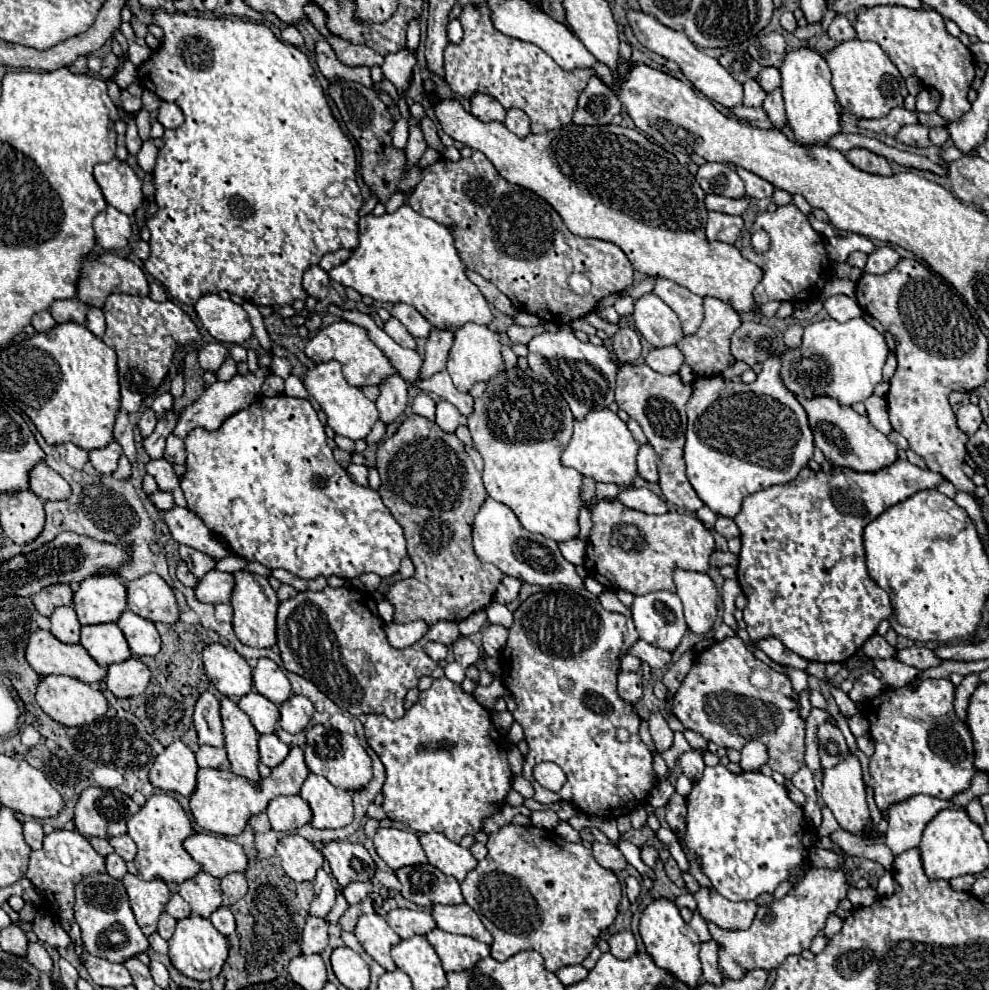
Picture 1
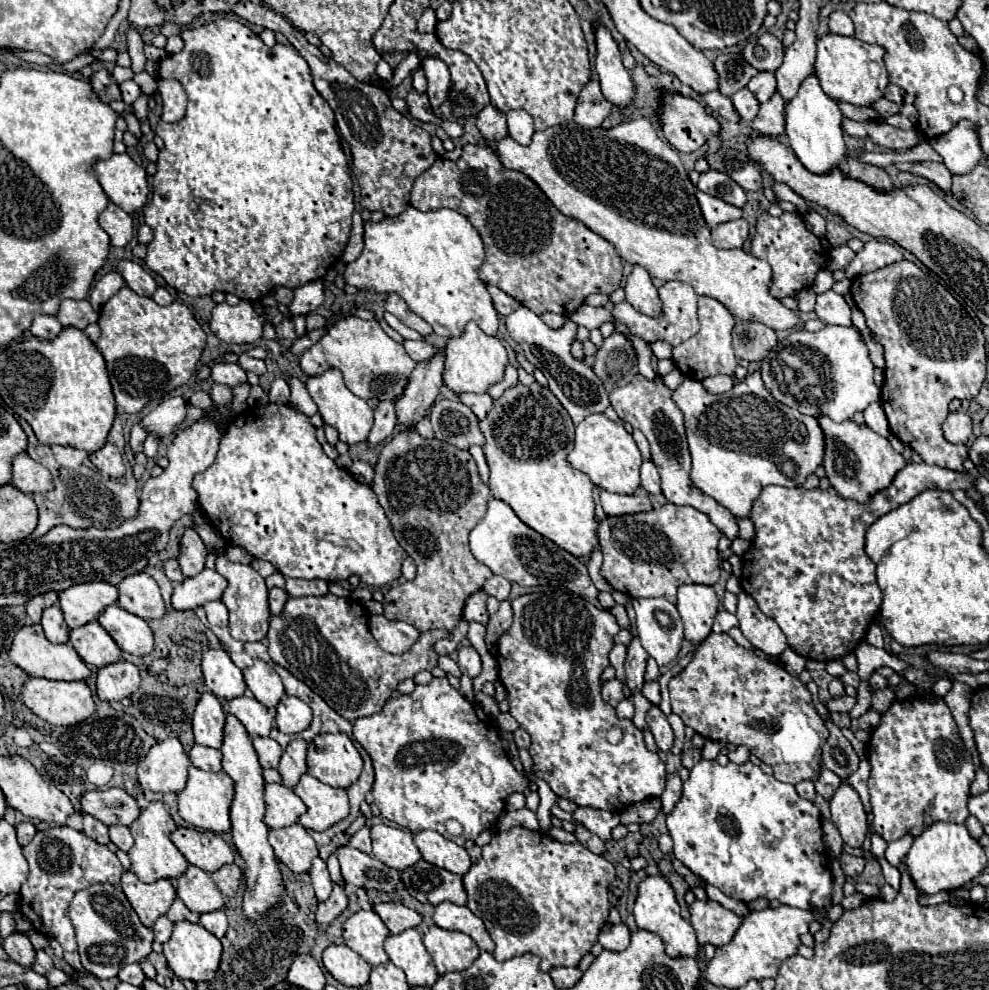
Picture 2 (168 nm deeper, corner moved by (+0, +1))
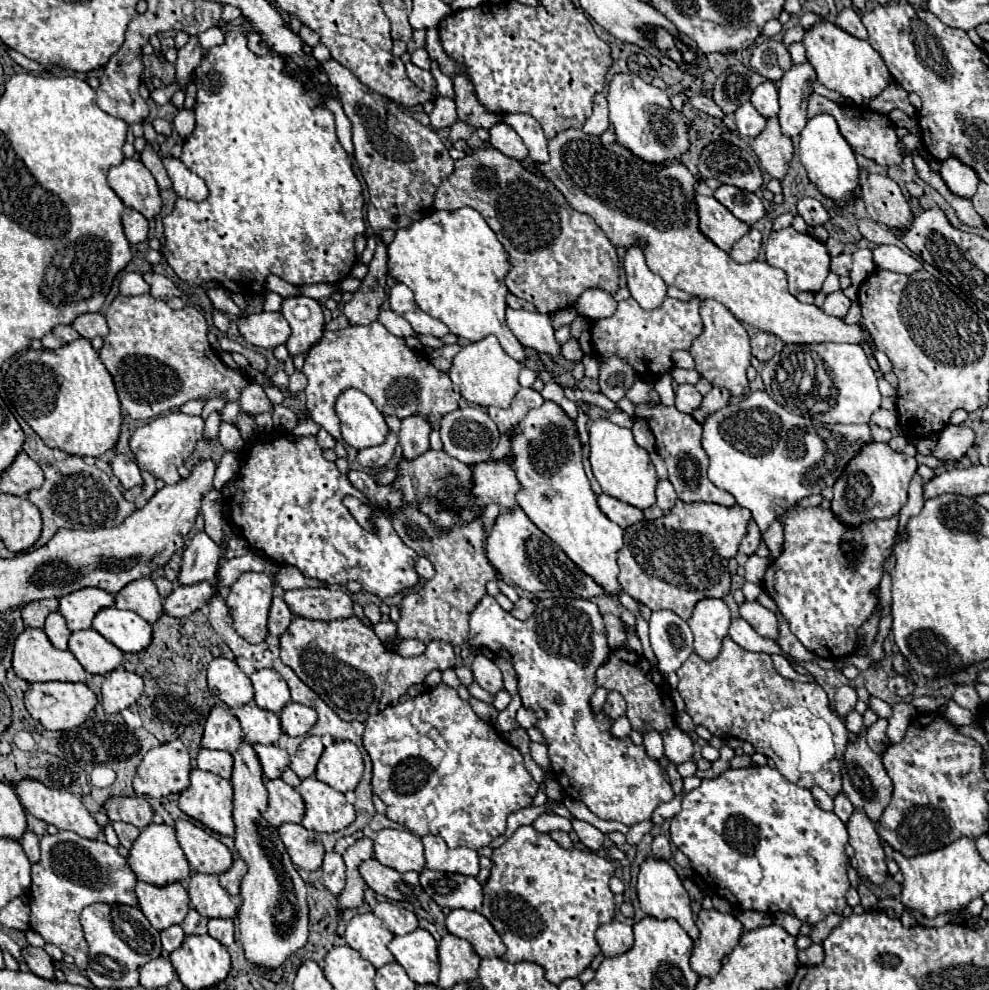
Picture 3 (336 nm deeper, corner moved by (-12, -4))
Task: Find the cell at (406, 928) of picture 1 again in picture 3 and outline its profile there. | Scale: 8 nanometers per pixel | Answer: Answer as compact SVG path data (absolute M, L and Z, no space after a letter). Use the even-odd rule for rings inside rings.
M388 901L378 903L374 907L374 915L378 915L384 921L384 927L390 929L394 935L408 935L418 927L418 917L414 915L414 911L396 907Z

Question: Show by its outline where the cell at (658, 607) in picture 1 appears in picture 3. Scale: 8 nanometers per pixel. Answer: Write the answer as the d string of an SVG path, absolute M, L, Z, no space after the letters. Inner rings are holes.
M660 609L650 617L650 643L658 659L658 671L666 677L690 657L694 635L688 623L674 611Z

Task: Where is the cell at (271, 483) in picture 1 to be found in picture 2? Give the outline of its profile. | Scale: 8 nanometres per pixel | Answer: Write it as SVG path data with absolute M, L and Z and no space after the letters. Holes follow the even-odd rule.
M266 404L242 414L242 422L228 424L214 464L194 478L200 508L226 542L248 550L254 558L268 560L284 576L342 582L356 574L364 578L364 584L380 588L400 576L400 566L408 554L396 542L372 488L356 482L348 470L338 468L324 454L314 432L308 416L286 404ZM344 540L352 546L336 544Z

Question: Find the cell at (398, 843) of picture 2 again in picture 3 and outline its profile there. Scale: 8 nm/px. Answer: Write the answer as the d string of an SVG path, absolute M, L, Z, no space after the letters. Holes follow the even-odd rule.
M382 829L374 839L374 857L400 873L404 871L422 871L426 867L424 847L420 837L410 831Z

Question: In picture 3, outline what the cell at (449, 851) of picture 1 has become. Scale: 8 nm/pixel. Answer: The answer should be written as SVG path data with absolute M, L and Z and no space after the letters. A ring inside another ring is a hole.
M426 835L422 839L426 853L426 867L444 871L444 873L462 873L462 875L478 875L478 853L468 847L450 849L442 837Z

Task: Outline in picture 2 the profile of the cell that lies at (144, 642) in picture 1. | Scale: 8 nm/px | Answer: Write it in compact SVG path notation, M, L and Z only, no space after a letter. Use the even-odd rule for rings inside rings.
M112 604L104 608L104 612L96 620L112 636L112 640L120 646L122 652L136 656L144 656L152 652L154 646L152 630L142 618Z

